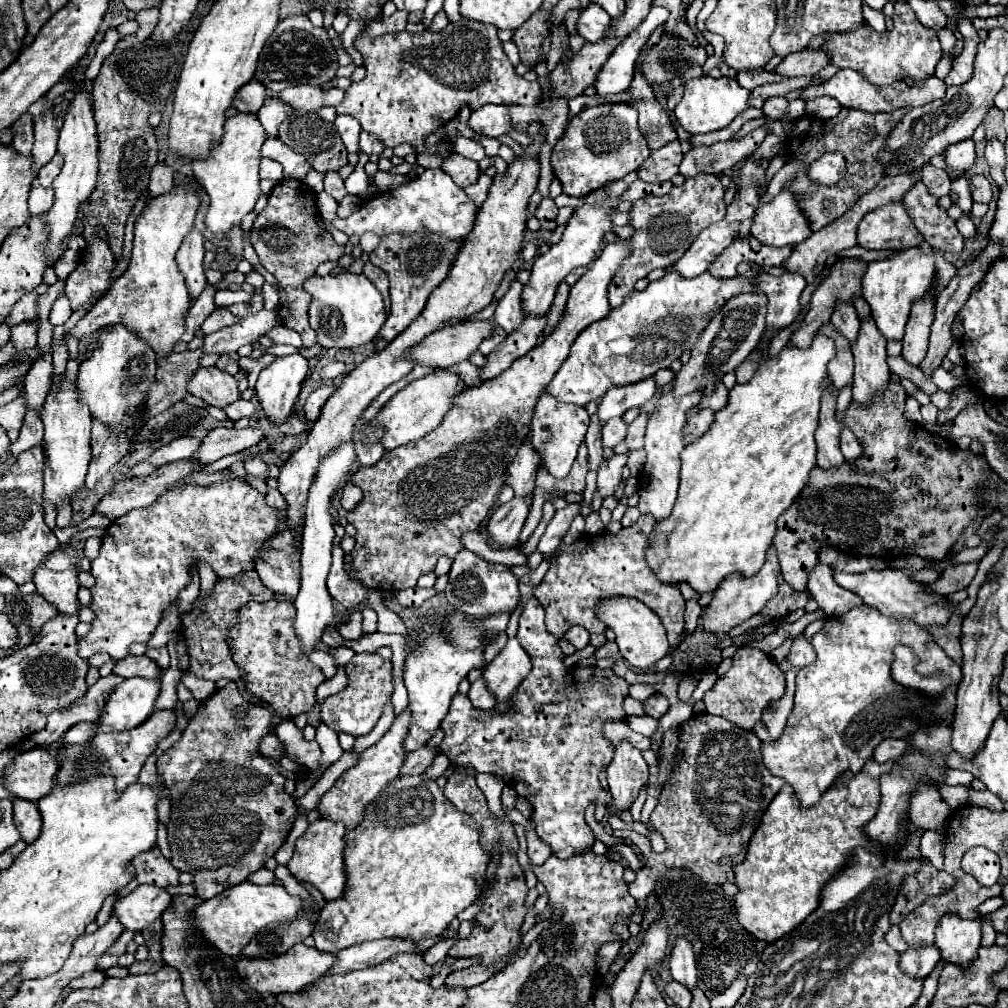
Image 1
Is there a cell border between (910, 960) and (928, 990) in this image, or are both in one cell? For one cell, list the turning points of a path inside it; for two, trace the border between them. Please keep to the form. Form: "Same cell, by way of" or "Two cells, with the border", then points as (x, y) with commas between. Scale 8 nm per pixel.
Two cells, with the border (924, 980), (927, 980), (927, 977), (931, 976), (931, 973), (934, 972), (936, 966), (942, 960)

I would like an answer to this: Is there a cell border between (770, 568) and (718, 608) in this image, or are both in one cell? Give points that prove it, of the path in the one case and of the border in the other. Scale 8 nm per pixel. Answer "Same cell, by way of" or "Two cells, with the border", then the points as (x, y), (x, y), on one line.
Same cell, by way of (724, 613)

